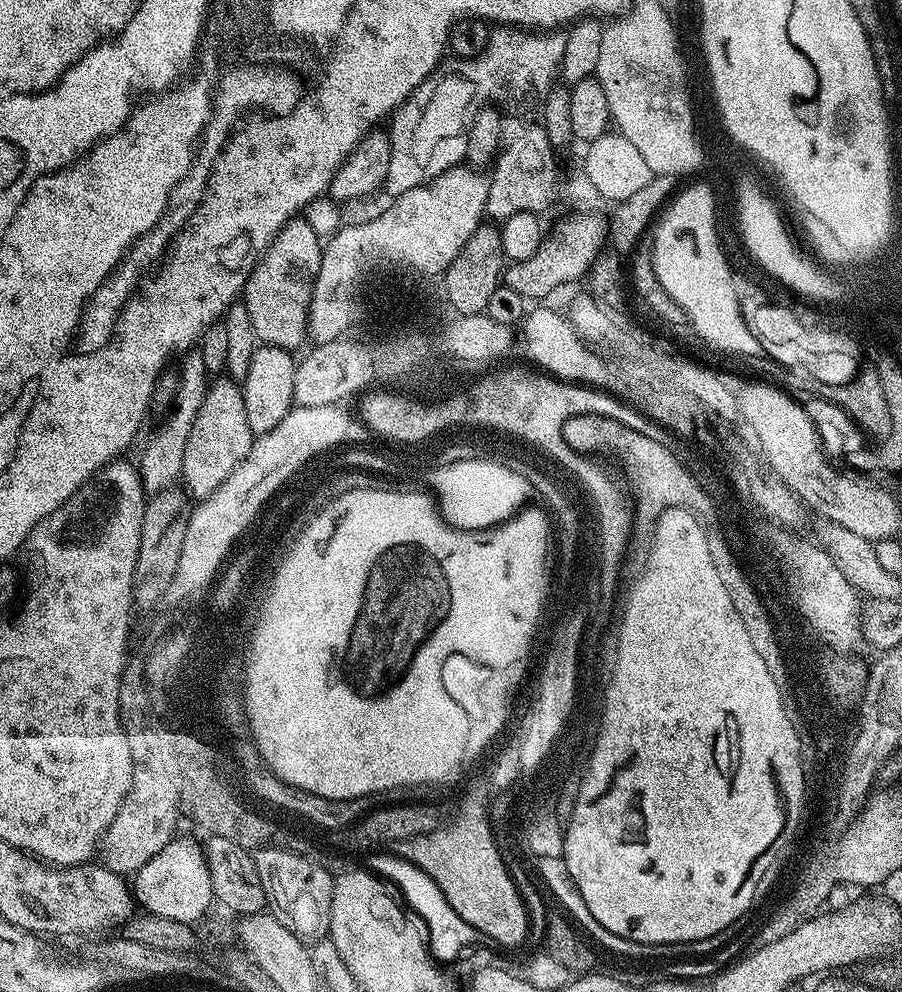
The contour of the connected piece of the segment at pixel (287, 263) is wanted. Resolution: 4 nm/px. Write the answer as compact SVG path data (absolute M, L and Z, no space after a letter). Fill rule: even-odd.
M297 218L291 220L276 235L274 242L257 260L256 269L250 274L248 284L242 293L242 302L249 311L254 334L261 345L289 350L305 347L309 339L308 311L321 253L321 237L314 234L307 219Z

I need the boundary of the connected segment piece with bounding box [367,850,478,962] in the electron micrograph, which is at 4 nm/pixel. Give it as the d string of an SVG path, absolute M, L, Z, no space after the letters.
M380 850L367 858L367 867L375 872L383 880L389 880L390 883L404 895L404 902L409 908L412 908L426 922L428 931L428 949L432 951L432 958L437 962L444 960L456 960L475 940L478 940L478 933L466 918L459 916L456 910L450 906L442 890L430 874L424 873L418 865L412 864L397 854L387 856L387 851Z

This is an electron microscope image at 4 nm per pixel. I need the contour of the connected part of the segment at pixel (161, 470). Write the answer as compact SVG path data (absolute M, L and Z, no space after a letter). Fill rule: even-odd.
M193 350L183 357L184 365L178 368L179 384L176 399L171 405L169 415L156 428L156 433L148 440L144 453L138 459L140 481L145 493L155 494L173 487L181 479L182 458L186 454L186 438L190 438L190 426L194 426L194 418L198 406L202 406L202 398L210 383L210 373L206 370L206 362L202 362L202 354Z

